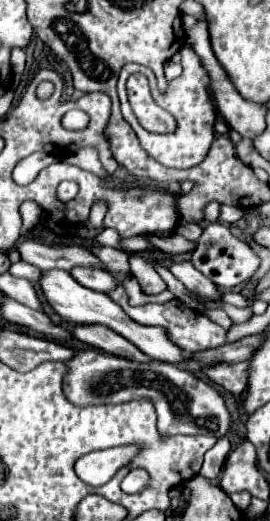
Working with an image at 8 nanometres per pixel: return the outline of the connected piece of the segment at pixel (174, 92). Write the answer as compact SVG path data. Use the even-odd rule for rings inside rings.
M183 47L181 49L181 65L183 65L183 73L181 77L169 81L169 87L165 92L161 92L157 87L157 81L153 71L143 67L143 65L127 64L123 67L119 74L117 82L117 93L121 104L121 112L124 119L133 125L133 131L139 137L141 147L161 165L169 165L175 169L189 169L197 163L201 163L209 151L211 141L215 139L215 131L213 131L213 123L215 123L215 107L211 101L211 93L209 93L209 77L207 71L203 69L199 57L193 53L193 49ZM133 73L143 73L149 79L150 90L153 99L160 107L167 109L173 117L177 117L177 129L171 133L151 133L147 129L143 129L139 125L139 121L134 117L131 105L128 101L126 83L127 79ZM165 135L169 135L169 139L165 139ZM175 135L181 135L181 139L175 139Z

